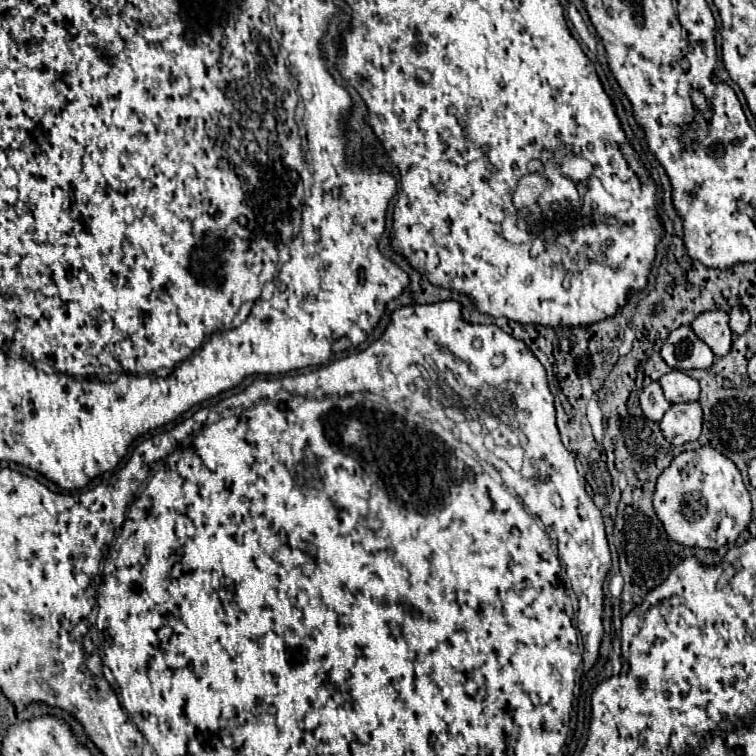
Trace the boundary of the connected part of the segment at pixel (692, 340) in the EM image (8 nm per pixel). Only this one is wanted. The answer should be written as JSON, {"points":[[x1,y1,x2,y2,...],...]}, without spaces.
{"points":[[683,325,667,337,661,347,661,357,673,369,709,369,715,361,715,353,693,333,689,325]]}

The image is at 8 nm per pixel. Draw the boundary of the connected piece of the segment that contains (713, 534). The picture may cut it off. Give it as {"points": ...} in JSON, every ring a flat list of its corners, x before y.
{"points":[[713,447,677,455,657,479,653,507,673,541,701,549,735,541,751,521,751,497,737,465]]}

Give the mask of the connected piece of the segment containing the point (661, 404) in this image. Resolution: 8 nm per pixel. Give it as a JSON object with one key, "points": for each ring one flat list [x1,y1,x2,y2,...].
{"points":[[657,381,649,383,641,391,641,409,643,409,645,417,649,417,651,421,661,421,661,417,665,415,665,411,669,407,671,407,671,403,665,399,665,395,663,395]]}

